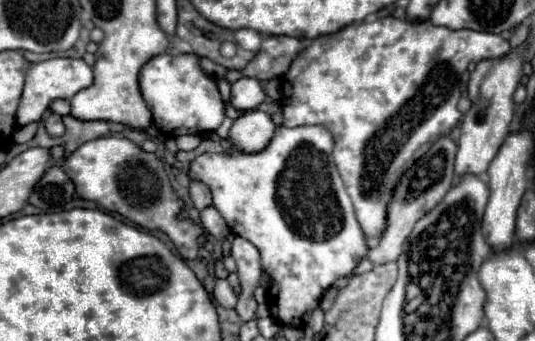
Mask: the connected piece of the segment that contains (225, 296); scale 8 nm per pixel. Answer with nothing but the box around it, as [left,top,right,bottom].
[213,279,237,309]

